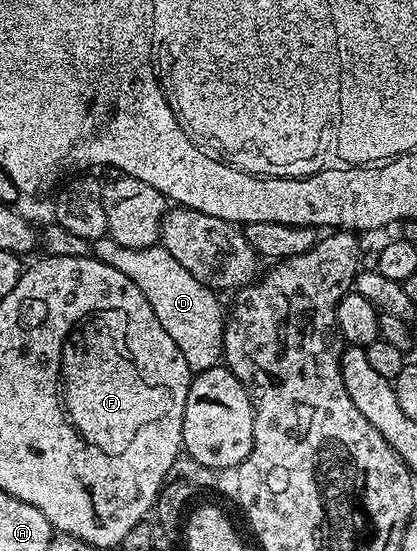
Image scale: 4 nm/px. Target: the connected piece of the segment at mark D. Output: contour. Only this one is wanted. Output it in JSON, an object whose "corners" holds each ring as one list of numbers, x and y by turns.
{"corners":[[104,237,94,240,93,255,105,265,113,265,113,269,125,273,125,277,129,277,129,281,133,281,137,285,137,289,141,289,141,293,145,293,145,301,149,301,153,313,157,313,157,321,161,321,161,329,165,329,165,333,169,333,169,337,173,337,173,345,177,345,177,349,181,349,181,357,185,357,185,365,189,365,192,373,220,366,223,359,225,307,219,304,220,296,216,292,201,285,201,281,197,281,197,277,193,277,193,273,189,273,189,269,183,268,161,245,145,249,129,249,129,245,117,245,117,241]]}

